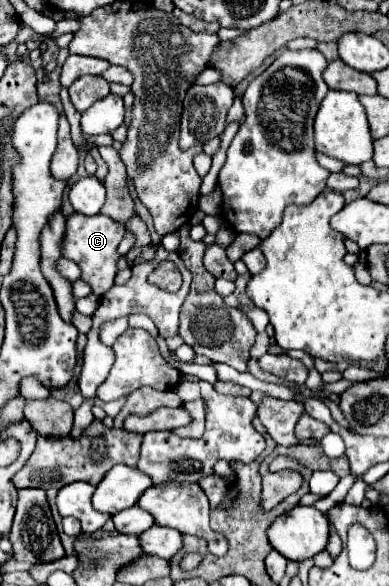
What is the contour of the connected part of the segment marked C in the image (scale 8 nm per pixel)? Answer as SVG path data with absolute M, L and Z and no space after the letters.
M72 214L66 222L66 236L64 236L64 256L80 264L82 268L82 280L86 280L92 286L92 292L96 296L102 296L114 286L116 276L116 264L120 260L118 244L124 236L124 224L112 220L110 216L96 214L96 216L82 216Z

